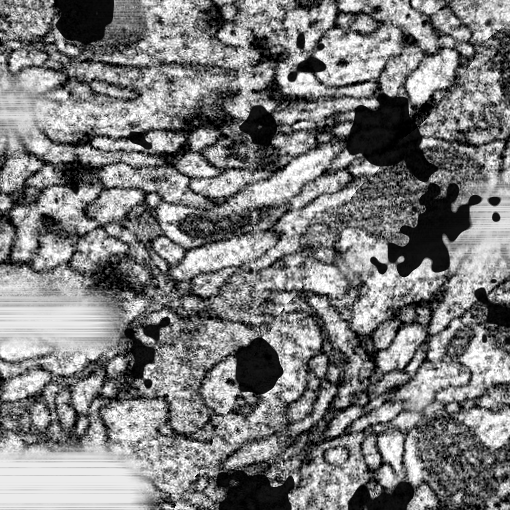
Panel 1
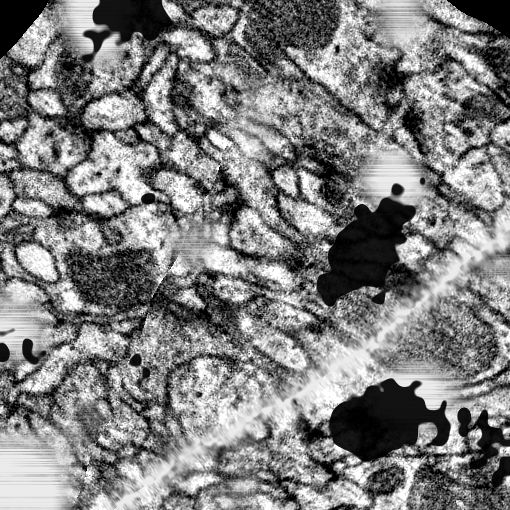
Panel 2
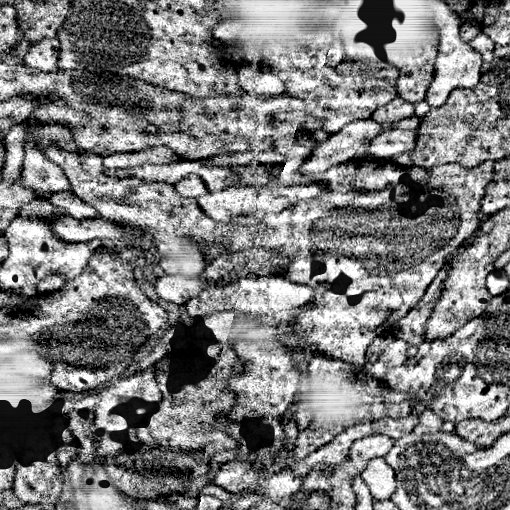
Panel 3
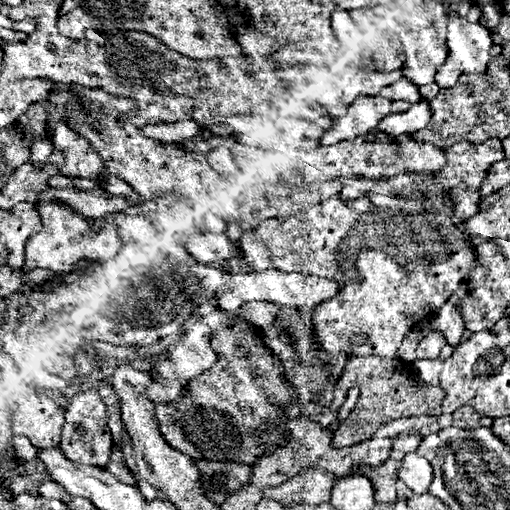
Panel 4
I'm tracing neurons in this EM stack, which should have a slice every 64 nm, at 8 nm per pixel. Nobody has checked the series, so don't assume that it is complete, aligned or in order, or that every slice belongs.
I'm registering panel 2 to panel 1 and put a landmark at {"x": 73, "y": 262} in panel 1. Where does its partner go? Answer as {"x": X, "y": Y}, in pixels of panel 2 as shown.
{"x": 124, "y": 216}

